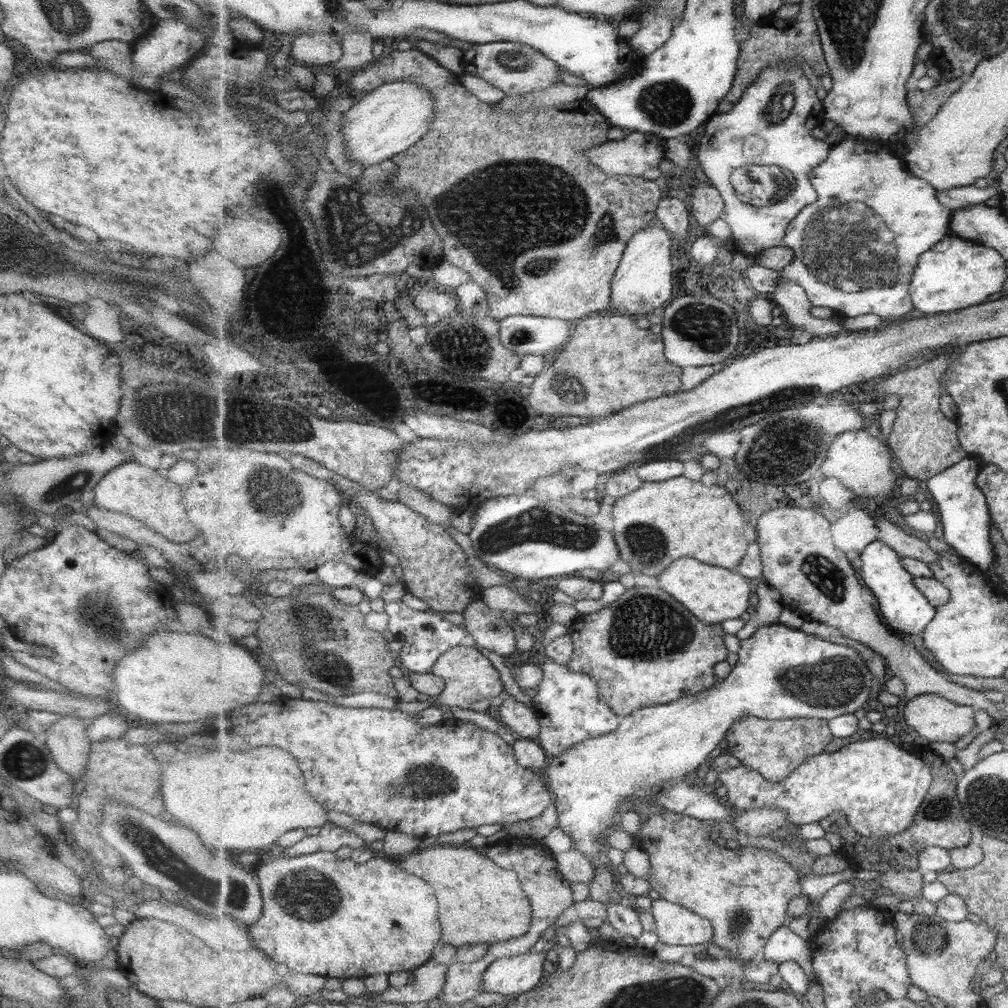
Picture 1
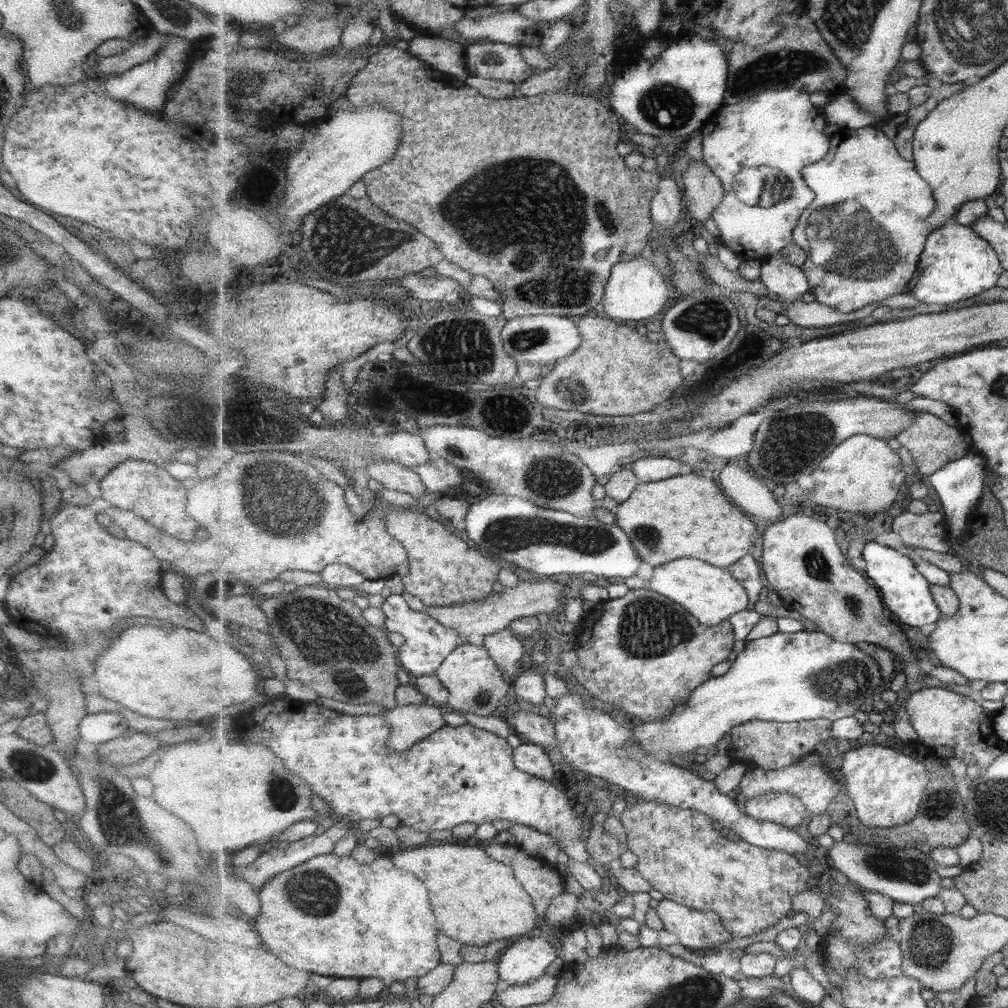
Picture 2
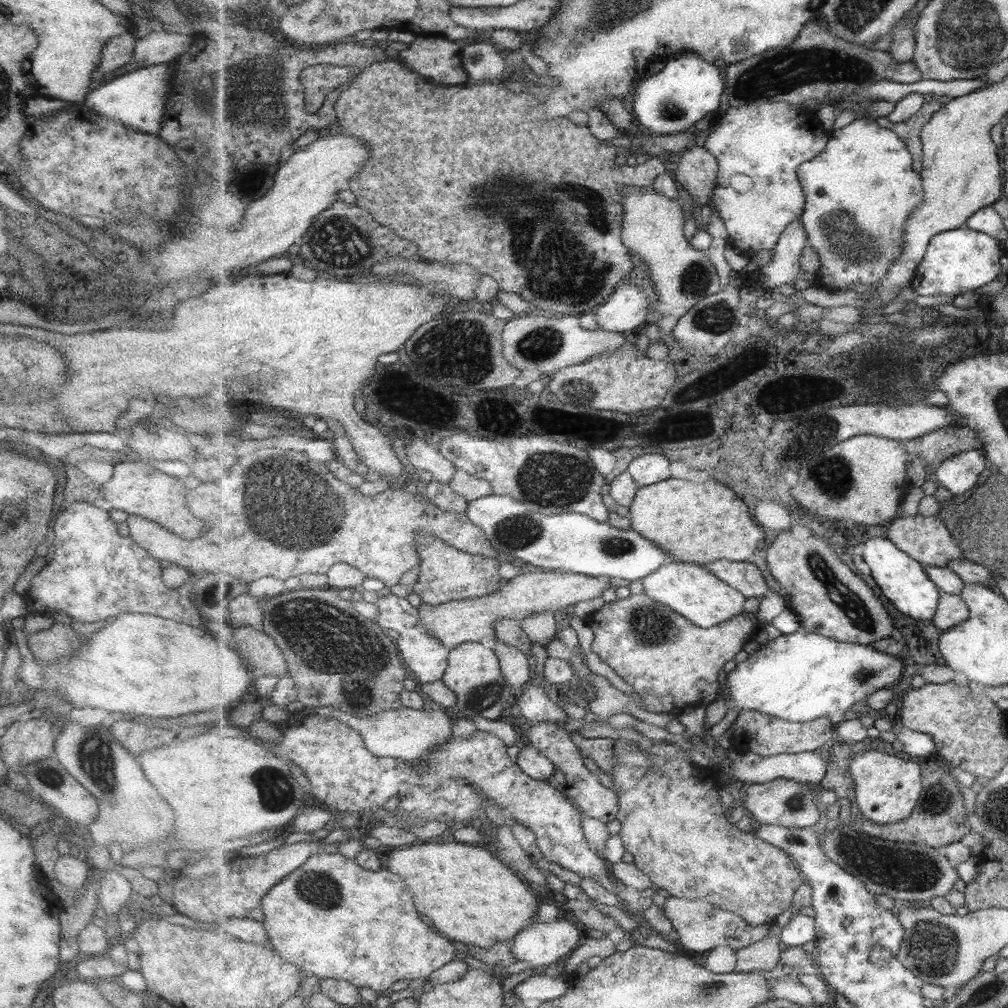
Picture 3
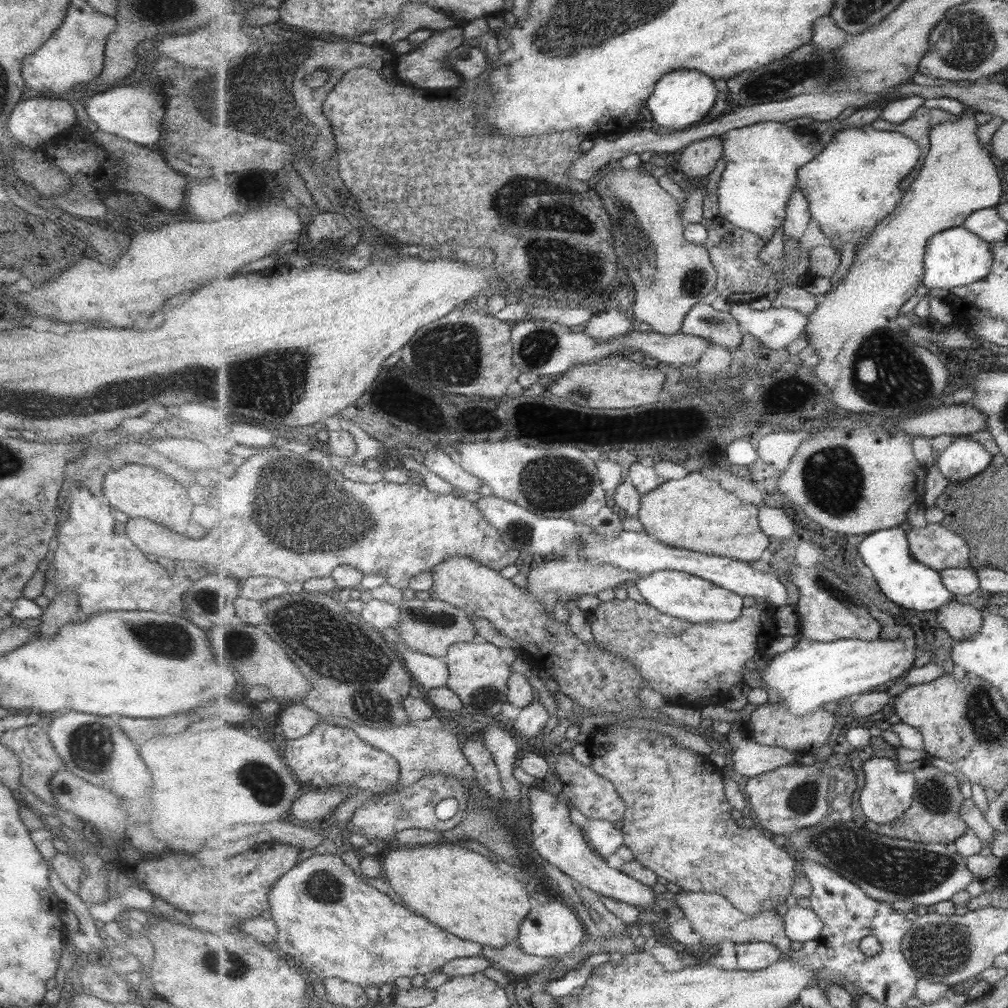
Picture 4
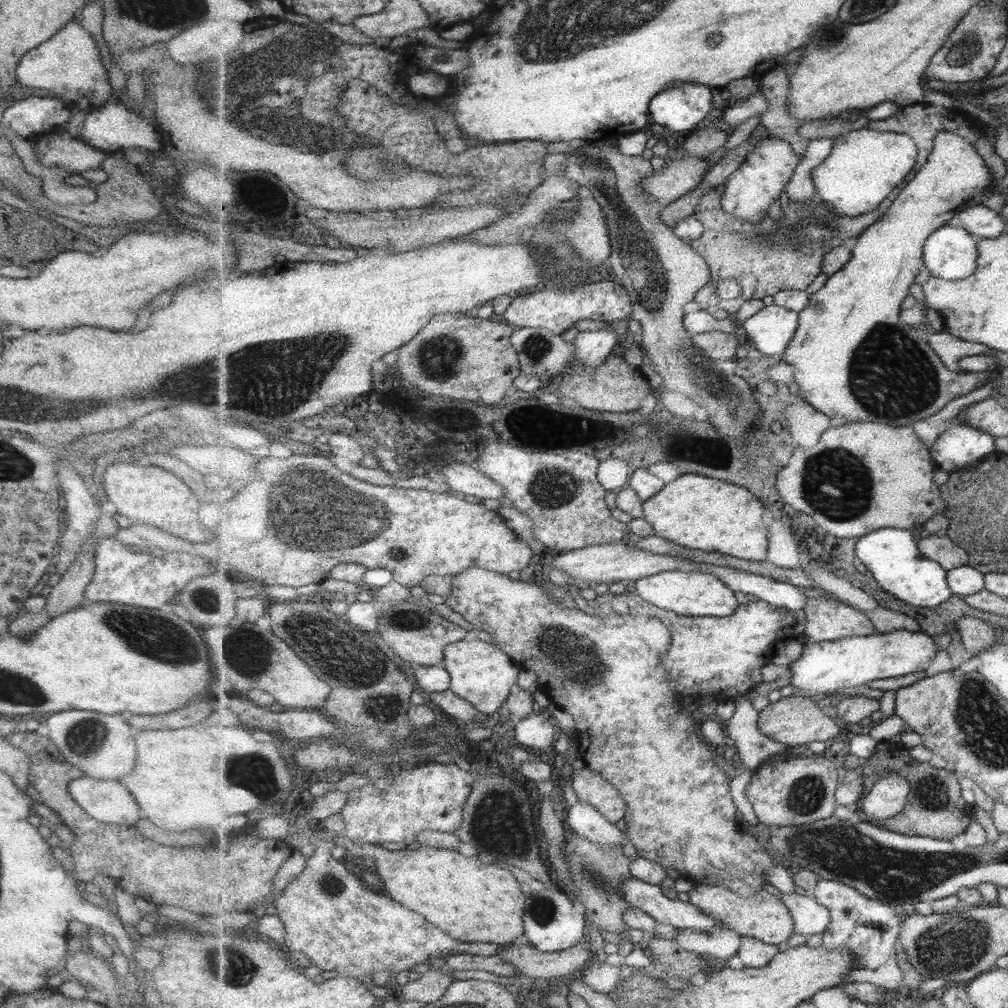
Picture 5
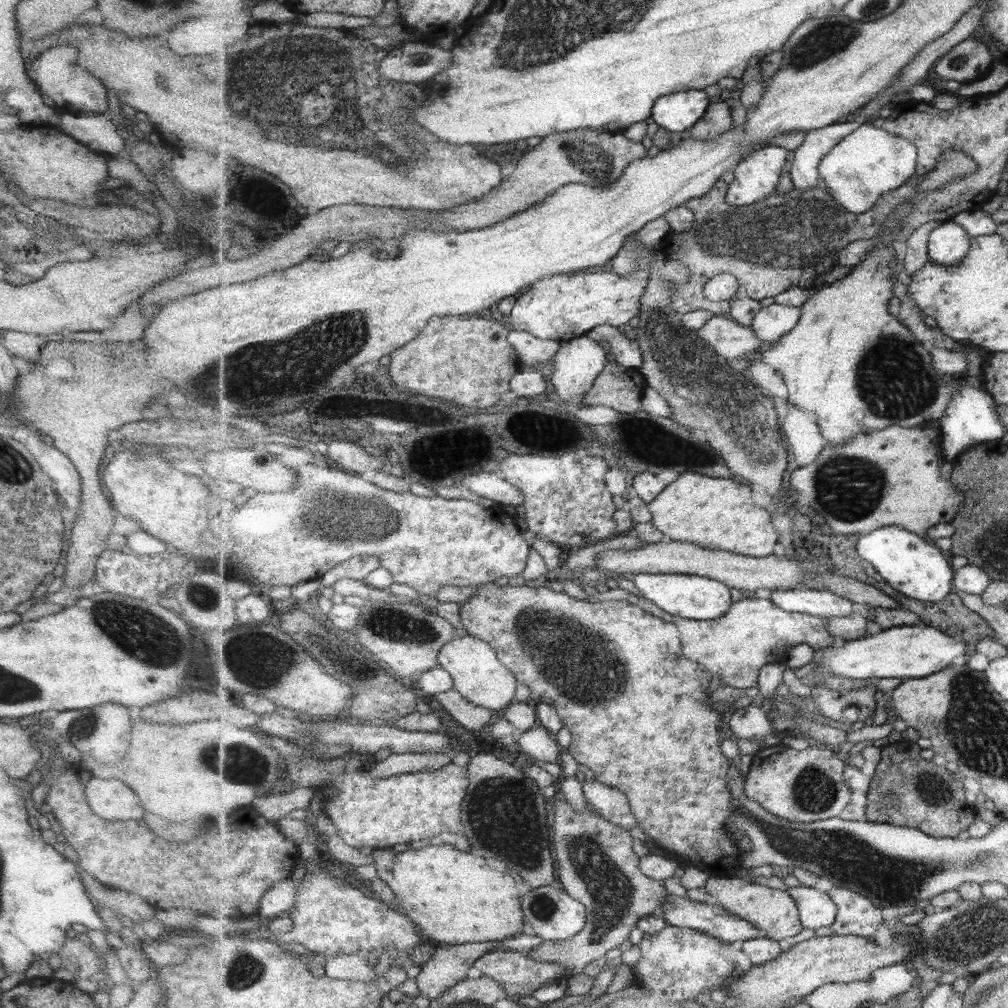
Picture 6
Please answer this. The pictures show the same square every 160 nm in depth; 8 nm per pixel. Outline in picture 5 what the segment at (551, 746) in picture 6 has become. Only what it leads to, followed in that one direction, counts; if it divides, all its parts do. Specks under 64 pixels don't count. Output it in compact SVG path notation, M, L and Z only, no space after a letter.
M543 710L529 715L527 718L513 723L515 736L513 742L525 745L533 750L546 749L553 746L556 737L556 723Z

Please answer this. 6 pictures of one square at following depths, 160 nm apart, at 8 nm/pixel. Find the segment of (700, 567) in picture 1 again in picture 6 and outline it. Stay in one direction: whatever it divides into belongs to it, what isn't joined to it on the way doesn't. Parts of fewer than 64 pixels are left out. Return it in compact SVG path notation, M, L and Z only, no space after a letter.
M641 573L634 575L634 586L646 599L652 600L659 608L681 618L691 620L713 620L725 616L734 603L731 600L731 587L712 577L687 574Z

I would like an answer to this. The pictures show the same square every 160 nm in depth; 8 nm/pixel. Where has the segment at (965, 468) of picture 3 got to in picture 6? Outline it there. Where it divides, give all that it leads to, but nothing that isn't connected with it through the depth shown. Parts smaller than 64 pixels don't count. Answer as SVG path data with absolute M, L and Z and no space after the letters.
M964 377L963 380L965 384L953 395L949 408L939 421L942 451L946 460L950 462L974 446L1002 440L1005 437L1005 432L1007 432L1001 423L996 401L991 397L991 394L983 388L971 386Z

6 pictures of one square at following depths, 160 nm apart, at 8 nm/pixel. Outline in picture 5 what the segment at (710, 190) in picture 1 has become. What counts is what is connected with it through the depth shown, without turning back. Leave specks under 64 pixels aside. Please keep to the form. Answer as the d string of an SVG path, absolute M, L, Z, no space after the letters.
M707 127L706 129L696 129L687 136L684 144L684 152L688 156L711 156L715 154L719 148L725 147L730 138L725 131L715 127Z

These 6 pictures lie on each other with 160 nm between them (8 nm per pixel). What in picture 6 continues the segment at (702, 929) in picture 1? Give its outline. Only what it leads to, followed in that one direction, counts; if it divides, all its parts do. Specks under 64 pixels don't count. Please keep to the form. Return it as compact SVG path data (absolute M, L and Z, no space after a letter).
M735 876L711 877L704 889L709 895L709 901L722 905L727 911L743 920L752 922L761 932L764 932L765 937L770 939L780 942L797 936L804 928L797 902L786 890L744 882Z

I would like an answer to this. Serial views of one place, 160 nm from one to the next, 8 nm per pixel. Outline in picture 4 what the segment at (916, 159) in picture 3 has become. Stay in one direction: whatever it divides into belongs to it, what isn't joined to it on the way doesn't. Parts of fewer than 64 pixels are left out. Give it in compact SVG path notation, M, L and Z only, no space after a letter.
M922 106L913 114L913 116L903 124L893 124L887 122L883 117L879 117L872 125L880 131L900 132L909 138L917 141L921 148L922 157L919 158L919 164L913 168L913 172L899 184L901 190L906 191L915 181L918 174L921 172L923 165L926 163L927 155L931 152L930 132L933 127L941 123L954 121L957 116L941 110L939 108L925 108Z

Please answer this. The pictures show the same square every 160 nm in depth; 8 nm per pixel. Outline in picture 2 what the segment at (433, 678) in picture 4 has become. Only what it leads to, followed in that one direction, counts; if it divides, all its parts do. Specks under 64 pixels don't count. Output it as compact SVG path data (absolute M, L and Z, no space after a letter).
M392 594L387 597L383 602L382 609L387 616L385 629L397 632L404 637L405 642L398 648L402 667L416 677L435 676L449 654L458 646L466 644L456 630L447 628L427 612L413 610L402 594Z

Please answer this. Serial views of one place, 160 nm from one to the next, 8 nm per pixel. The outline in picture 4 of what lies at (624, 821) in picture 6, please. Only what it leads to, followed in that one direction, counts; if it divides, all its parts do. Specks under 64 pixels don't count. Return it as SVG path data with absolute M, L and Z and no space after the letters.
M559 746L553 748L553 757L556 759L555 773L564 786L561 789L565 796L569 799L572 806L578 808L585 816L593 820L608 820L609 822L617 822L624 817L627 805L616 786L608 778L597 774L591 766L587 767L579 760L575 760L569 753L562 752Z

